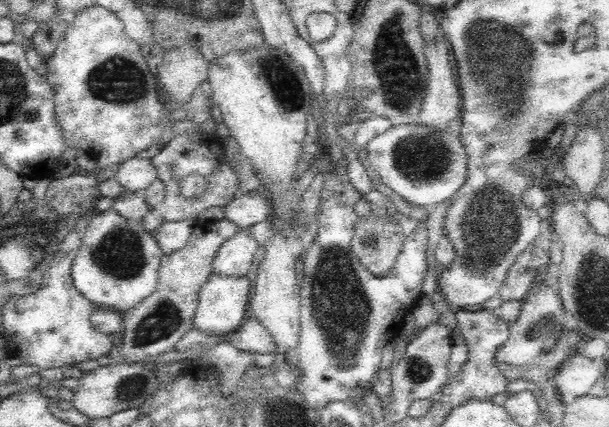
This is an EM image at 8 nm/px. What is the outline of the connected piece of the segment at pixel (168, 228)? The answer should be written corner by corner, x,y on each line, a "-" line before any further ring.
180,220
180,222
162,223
152,232
162,252
166,255
180,250
196,230
196,220

